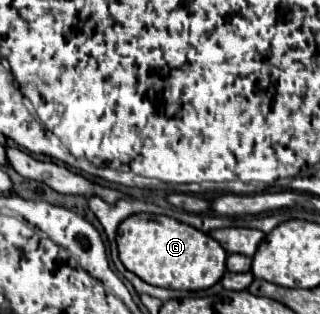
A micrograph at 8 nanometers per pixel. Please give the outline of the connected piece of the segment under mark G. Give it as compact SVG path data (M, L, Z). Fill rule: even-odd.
M130 216L120 224L116 242L120 260L126 266L126 270L130 270L132 274L136 274L152 286L200 292L220 282L220 278L226 272L224 248L214 238L196 230L194 226L176 222L168 216Z

